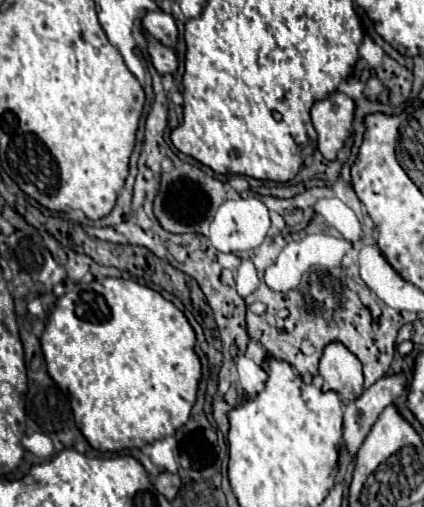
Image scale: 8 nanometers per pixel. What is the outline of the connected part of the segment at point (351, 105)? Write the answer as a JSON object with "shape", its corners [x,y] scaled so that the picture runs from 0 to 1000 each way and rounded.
{"shape":[[[781,183],[733,215],[738,250],[752,266],[752,298],[771,318],[790,318],[795,298],[828,266],[837,227],[837,199],[814,183]]]}

